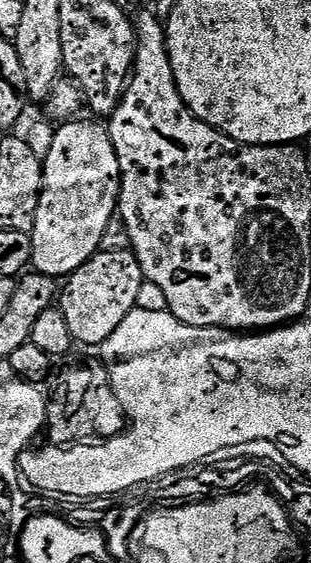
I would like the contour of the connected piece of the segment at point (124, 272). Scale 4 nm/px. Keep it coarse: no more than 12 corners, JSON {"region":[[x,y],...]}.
{"region":[[100,250],[66,276],[61,309],[95,348],[136,310],[135,254]]}

